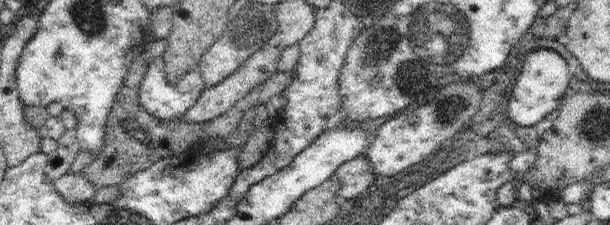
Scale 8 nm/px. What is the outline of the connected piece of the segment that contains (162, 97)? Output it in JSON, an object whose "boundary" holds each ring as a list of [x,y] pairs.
{"boundary":[[[156,57],[148,66],[140,84],[138,98],[141,106],[155,118],[179,122],[205,89],[202,74],[187,73],[172,85],[167,80],[165,67],[162,57]]]}

